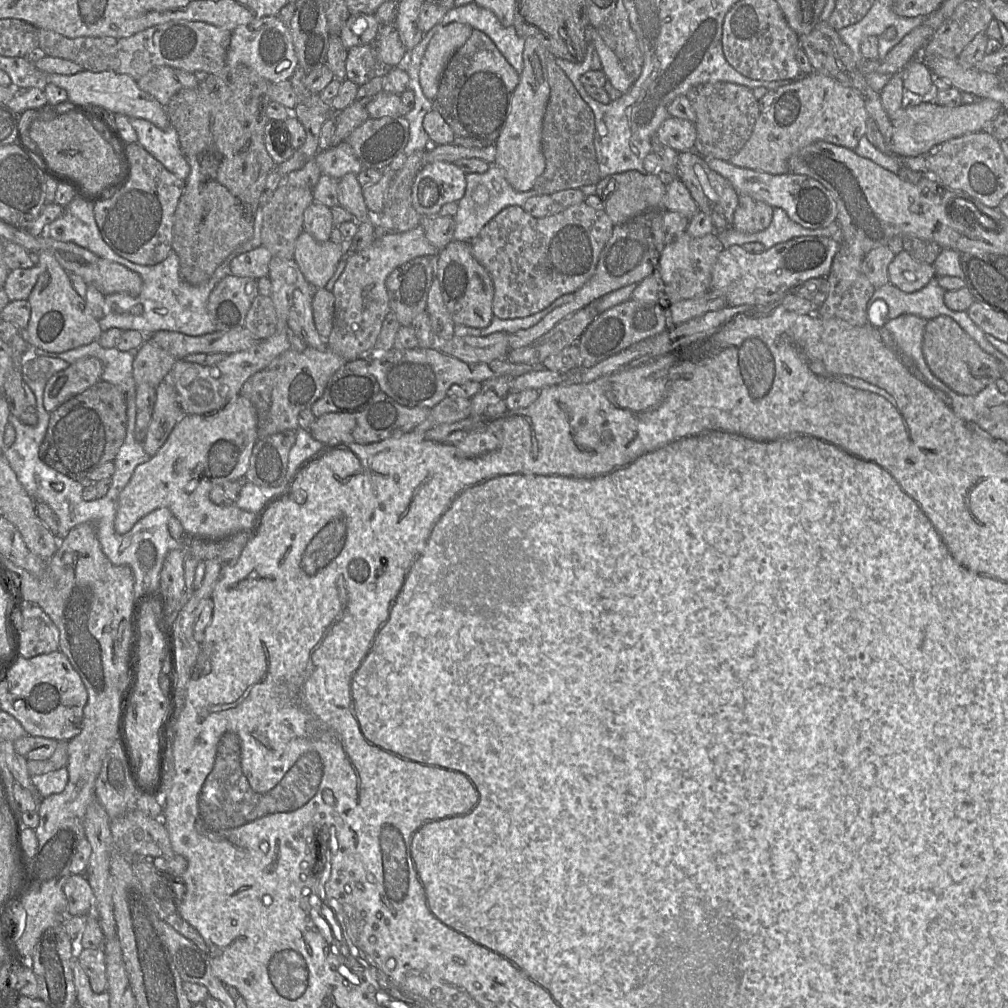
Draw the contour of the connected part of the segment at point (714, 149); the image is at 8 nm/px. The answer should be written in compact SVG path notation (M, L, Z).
M730 82L701 84L690 89L688 100L696 113L697 138L695 150L702 157L714 157L729 161L749 140L760 115L758 99L753 90Z

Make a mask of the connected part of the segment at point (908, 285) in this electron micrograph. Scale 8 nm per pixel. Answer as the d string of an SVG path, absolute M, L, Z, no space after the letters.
M905 250L896 254L888 266L888 283L906 293L922 289L935 276L932 264L915 260Z

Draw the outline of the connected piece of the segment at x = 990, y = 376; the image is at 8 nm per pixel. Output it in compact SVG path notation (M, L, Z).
M946 315L927 321L923 336L923 355L931 372L961 395L975 395L1001 378L1000 362L982 350L956 321Z

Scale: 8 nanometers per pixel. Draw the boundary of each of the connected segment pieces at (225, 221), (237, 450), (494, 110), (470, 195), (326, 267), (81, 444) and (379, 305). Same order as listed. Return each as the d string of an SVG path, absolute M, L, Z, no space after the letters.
M225 65L217 73L199 76L199 83L195 88L180 90L172 96L168 105L165 107L170 125L173 126L178 133L181 152L190 166L190 174L185 181L185 187L174 213L172 250L174 250L179 257L180 277L191 285L200 285L209 280L218 266L222 264L230 254L252 238L259 198L264 189L267 175L276 167L275 162L268 154L264 145L264 127L269 120L266 115L266 109L270 102L269 86L271 82L259 76L252 69L244 66L229 68Z
M242 395L216 412L182 415L163 446L150 460L136 467L120 492L114 517L115 532L129 532L138 520L162 507L168 508L181 522L187 536L221 540L252 530L257 514L232 504L215 505L209 499L209 492L215 485L244 480L257 439L256 410Z
M473 29L466 43L450 58L442 75L438 94L433 100L433 109L442 116L455 136L475 139L479 141L478 147L495 145L519 81L519 74L505 59L491 38L484 32Z
M490 164L485 173L467 173L465 178L465 194L458 201L458 211L454 216L455 230L453 240L457 241L469 242L504 208L513 205L523 207L527 199L537 195L534 189L526 192L518 192L513 189L506 180L503 169L496 164Z
M303 231L296 240L294 260L305 279L316 289L324 288L342 256L341 244L317 241Z
M99 380L71 397L50 413L40 459L69 478L87 484L86 477L102 464L114 461L127 429L127 405L124 391L117 385Z
M419 224L405 232L387 232L379 235L369 247L352 252L333 287L334 324L327 338L327 348L346 362L369 358L373 354L383 321L391 311L386 289L388 275L415 257L436 256L439 251L426 239L424 229Z

